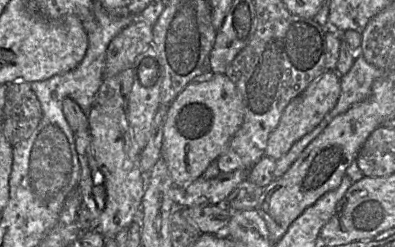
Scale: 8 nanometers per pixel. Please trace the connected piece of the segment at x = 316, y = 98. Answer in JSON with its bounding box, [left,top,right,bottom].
[265,71,341,160]

